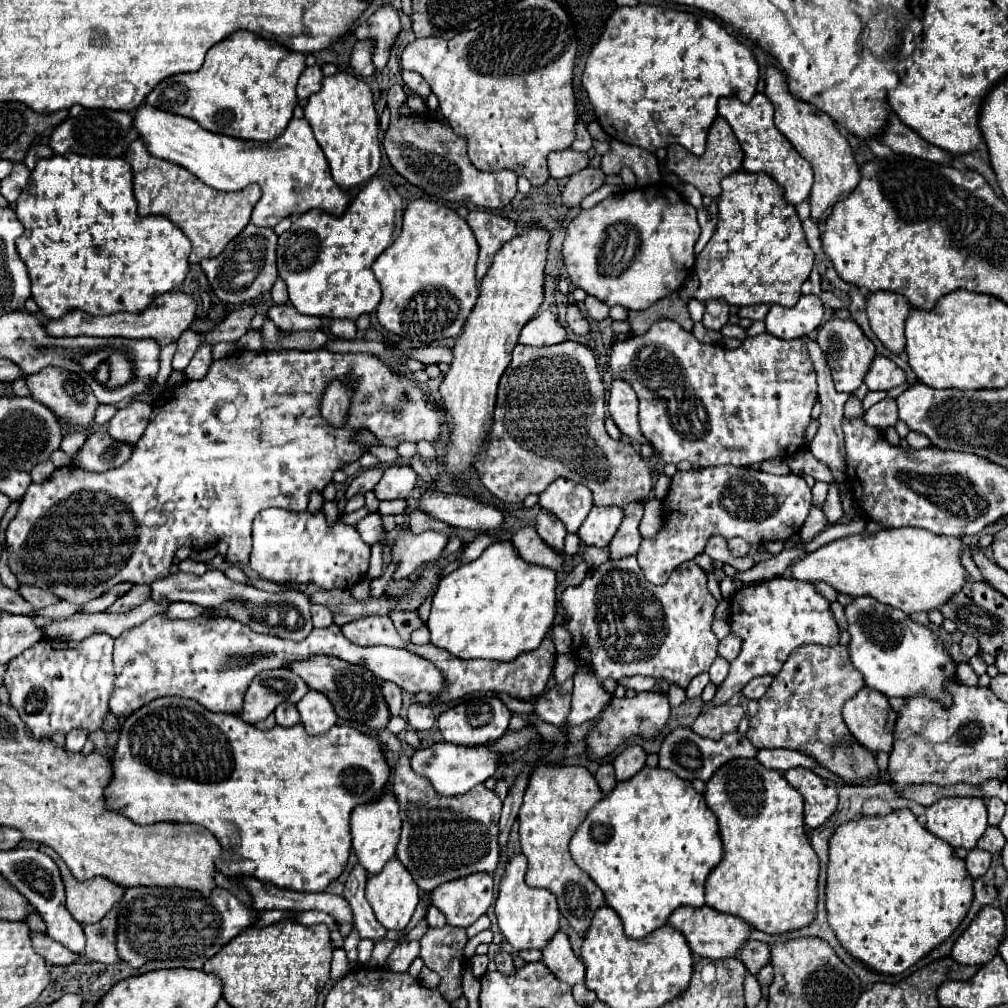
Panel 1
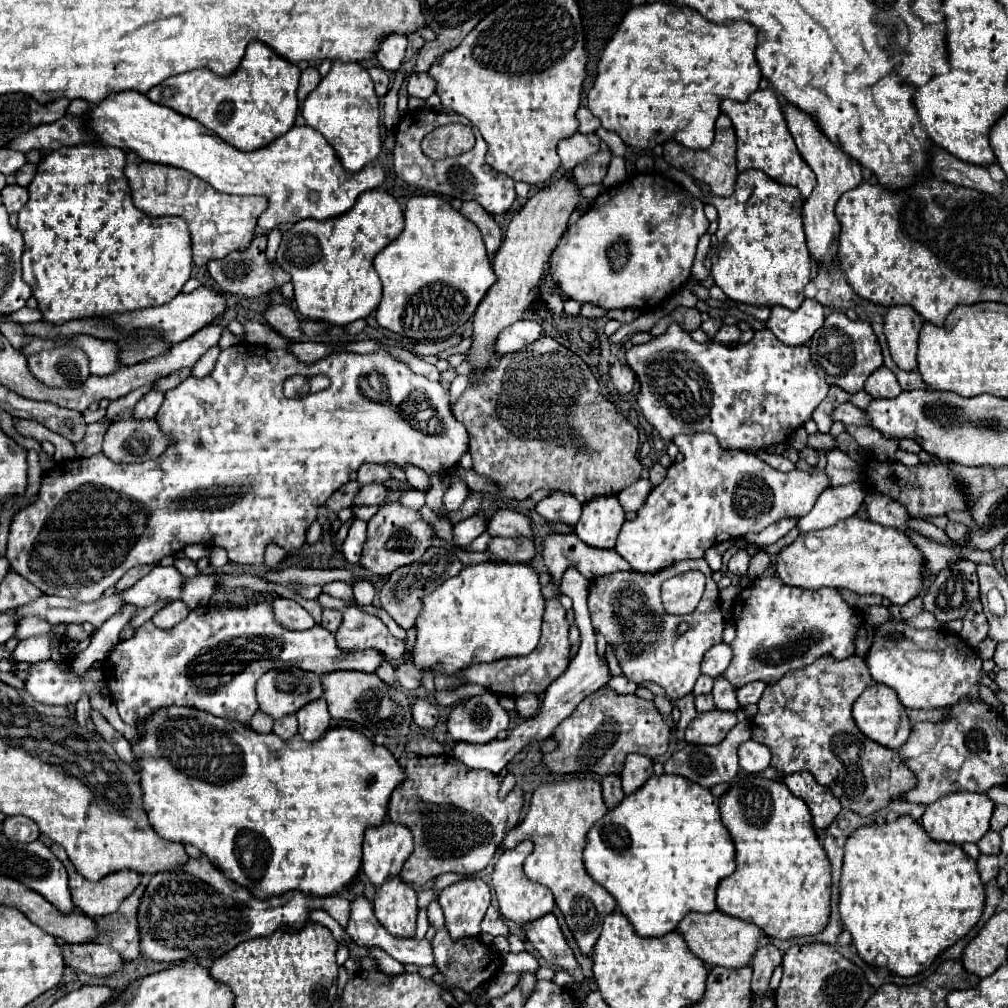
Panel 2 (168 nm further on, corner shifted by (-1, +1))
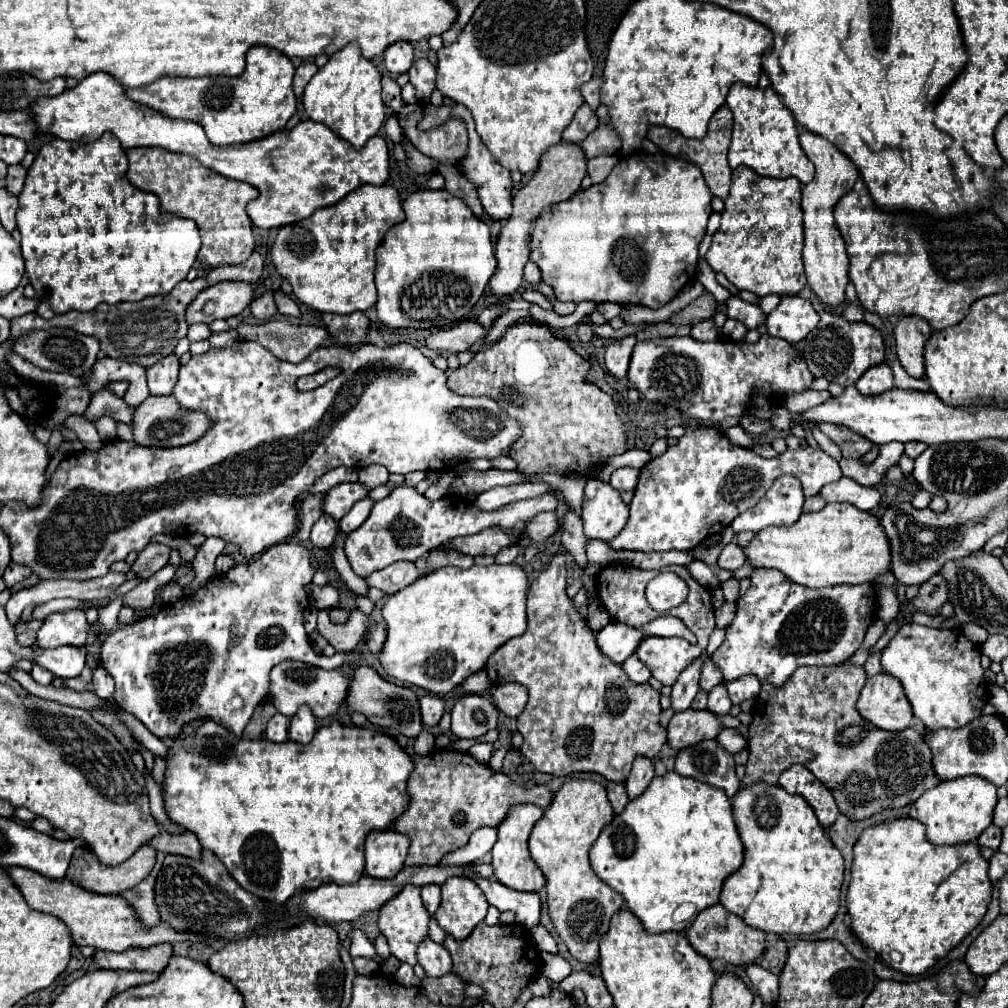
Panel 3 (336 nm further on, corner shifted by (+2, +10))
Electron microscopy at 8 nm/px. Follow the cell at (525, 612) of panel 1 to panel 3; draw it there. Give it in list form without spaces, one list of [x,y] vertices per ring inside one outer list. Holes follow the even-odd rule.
[[[491,564],[491,566],[471,566],[467,570],[461,568],[439,568],[437,572],[423,576],[421,580],[415,580],[413,584],[409,584],[407,588],[395,592],[393,596],[389,596],[387,604],[383,606],[383,618],[387,622],[387,640],[385,646],[381,650],[381,666],[385,668],[385,672],[393,678],[397,678],[399,682],[407,684],[407,686],[417,686],[423,690],[429,690],[433,694],[447,694],[451,692],[457,684],[461,684],[467,676],[471,676],[473,672],[477,672],[479,668],[485,666],[487,658],[499,648],[503,646],[507,640],[517,638],[525,632],[527,628],[527,590],[529,590],[529,582],[527,582],[527,574],[519,564]]]

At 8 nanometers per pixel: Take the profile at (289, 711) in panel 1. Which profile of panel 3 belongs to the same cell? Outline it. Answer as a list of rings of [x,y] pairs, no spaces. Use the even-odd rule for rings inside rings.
[[[275,714],[265,730],[265,738],[269,738],[271,742],[283,742],[289,736],[289,716],[283,714]]]

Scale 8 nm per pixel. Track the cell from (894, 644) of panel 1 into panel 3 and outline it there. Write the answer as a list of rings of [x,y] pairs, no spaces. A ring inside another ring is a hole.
[[[907,624],[903,626],[895,638],[881,650],[881,666],[887,674],[895,676],[905,690],[905,696],[909,704],[913,706],[915,716],[921,720],[921,724],[929,730],[939,728],[961,728],[973,718],[981,716],[981,708],[987,702],[987,688],[989,684],[983,678],[983,666],[979,662],[979,646],[973,644],[963,636],[959,628],[931,628],[931,626],[919,626],[919,624]]]

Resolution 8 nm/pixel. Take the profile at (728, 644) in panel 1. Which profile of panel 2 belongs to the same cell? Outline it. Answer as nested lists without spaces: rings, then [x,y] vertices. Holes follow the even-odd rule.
[[[720,643],[712,649],[708,649],[708,653],[704,653],[704,659],[702,659],[700,675],[718,677],[720,673],[724,673],[730,659],[732,659],[732,651],[730,651],[730,645],[726,645],[726,643]]]

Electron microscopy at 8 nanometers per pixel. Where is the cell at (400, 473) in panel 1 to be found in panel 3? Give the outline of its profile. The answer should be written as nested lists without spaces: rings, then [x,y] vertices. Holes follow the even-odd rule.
[[[353,482],[353,484],[339,484],[331,490],[327,490],[325,494],[325,514],[333,516],[335,520],[341,520],[355,502],[363,500],[369,494],[369,490],[361,484],[361,482]]]

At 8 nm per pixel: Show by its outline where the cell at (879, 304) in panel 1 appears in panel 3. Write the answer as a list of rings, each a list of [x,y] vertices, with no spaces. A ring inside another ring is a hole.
[[[899,316],[893,338],[901,366],[915,378],[923,376],[923,346],[931,334],[931,326],[921,316]]]

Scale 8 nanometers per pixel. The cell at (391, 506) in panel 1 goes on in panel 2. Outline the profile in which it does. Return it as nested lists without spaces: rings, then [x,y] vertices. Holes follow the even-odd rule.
[[[410,489],[410,491],[402,493],[400,503],[402,503],[402,505],[408,505],[410,509],[416,509],[416,511],[418,511],[418,509],[424,507],[424,495],[422,495],[420,491],[416,491],[416,489]]]

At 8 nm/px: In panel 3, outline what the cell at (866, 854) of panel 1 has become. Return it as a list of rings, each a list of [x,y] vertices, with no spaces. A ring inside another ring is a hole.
[[[897,818],[893,822],[881,822],[875,824],[873,828],[867,828],[865,832],[861,832],[861,840],[857,840],[857,844],[853,846],[853,864],[851,864],[851,882],[849,882],[849,890],[847,890],[847,910],[851,916],[851,930],[855,932],[855,936],[859,938],[861,944],[865,944],[867,948],[875,950],[891,968],[901,970],[903,974],[923,974],[927,968],[931,968],[939,958],[943,958],[953,946],[957,946],[983,918],[983,914],[987,912],[987,906],[991,902],[991,880],[987,876],[987,860],[979,854],[977,844],[973,842],[965,842],[965,844],[953,844],[953,846],[935,846],[925,838],[925,826],[915,820],[915,818]],[[897,950],[901,952],[903,960],[899,964],[891,962],[889,952]]]

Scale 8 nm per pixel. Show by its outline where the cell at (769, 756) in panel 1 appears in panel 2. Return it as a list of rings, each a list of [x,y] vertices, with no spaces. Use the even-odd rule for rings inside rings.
[[[746,741],[738,747],[738,759],[740,769],[746,773],[758,773],[766,767],[770,767],[770,751],[766,745],[760,745],[756,741]]]

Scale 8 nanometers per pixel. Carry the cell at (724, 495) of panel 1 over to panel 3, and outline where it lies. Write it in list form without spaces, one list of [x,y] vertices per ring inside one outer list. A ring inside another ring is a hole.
[[[697,426],[697,428],[685,428],[685,434],[677,440],[675,446],[669,446],[667,452],[659,458],[653,458],[639,476],[639,484],[633,492],[633,500],[629,504],[629,520],[625,528],[609,542],[615,550],[641,550],[641,552],[667,552],[667,550],[693,550],[703,540],[707,540],[713,534],[721,534],[729,526],[731,520],[759,504],[759,500],[765,496],[765,492],[773,486],[773,480],[777,476],[797,476],[797,480],[803,486],[805,498],[819,494],[819,490],[825,484],[831,484],[839,480],[841,466],[837,460],[827,456],[819,448],[803,448],[803,450],[787,450],[779,458],[763,458],[757,452],[749,448],[739,448],[727,440],[727,436],[717,430],[715,426]]]

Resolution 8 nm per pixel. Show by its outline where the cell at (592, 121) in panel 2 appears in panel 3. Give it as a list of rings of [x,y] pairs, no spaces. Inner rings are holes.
[[[593,78],[581,88],[581,96],[585,104],[589,104],[593,110],[597,110],[599,106],[599,88],[601,88],[601,78]]]

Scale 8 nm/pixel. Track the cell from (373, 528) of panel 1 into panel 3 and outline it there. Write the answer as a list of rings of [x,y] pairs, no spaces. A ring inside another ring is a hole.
[[[401,485],[391,491],[387,498],[375,502],[369,518],[351,532],[345,540],[345,554],[357,576],[367,576],[375,570],[381,570],[399,560],[417,560],[425,556],[429,550],[437,548],[437,544],[449,542],[457,536],[469,536],[481,532],[491,526],[499,526],[511,532],[521,534],[521,528],[529,518],[539,512],[555,510],[559,504],[555,494],[541,494],[531,500],[519,500],[509,506],[503,506],[493,512],[477,512],[473,506],[461,506],[453,498],[445,496],[441,500],[427,500],[414,487]]]

